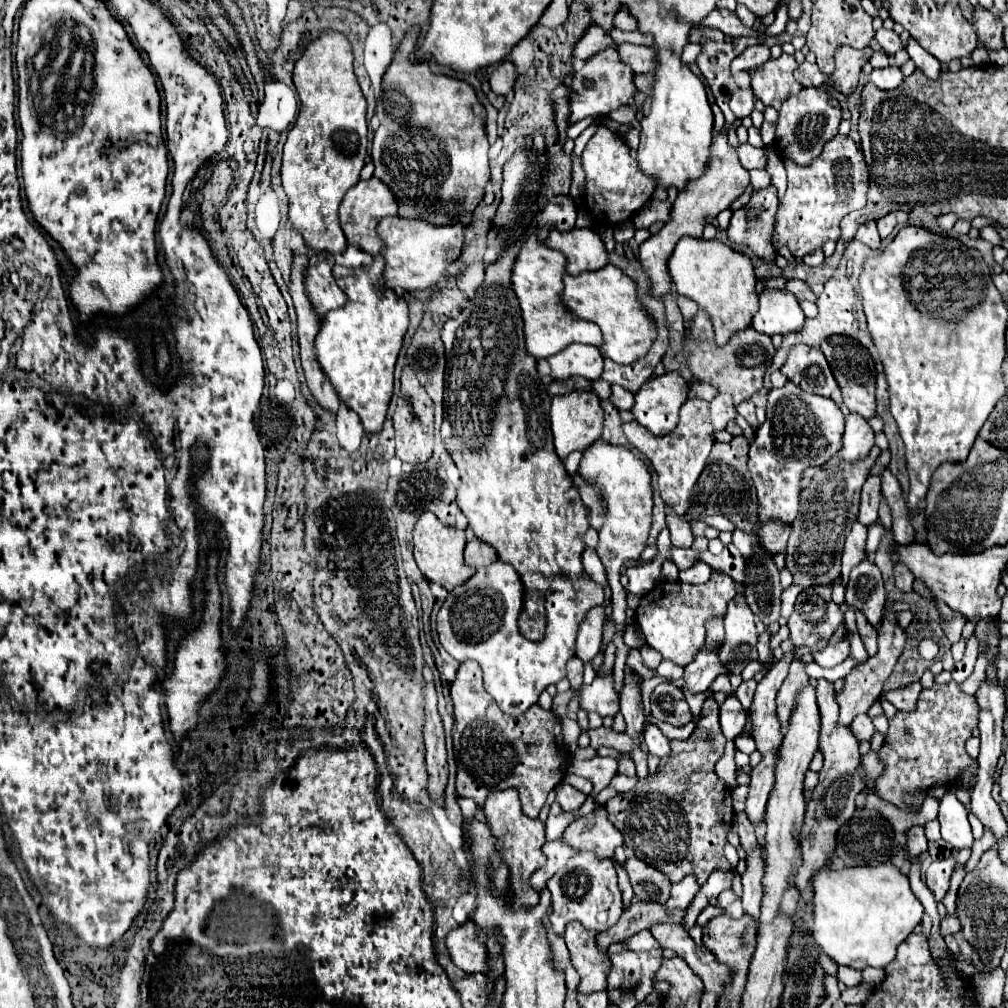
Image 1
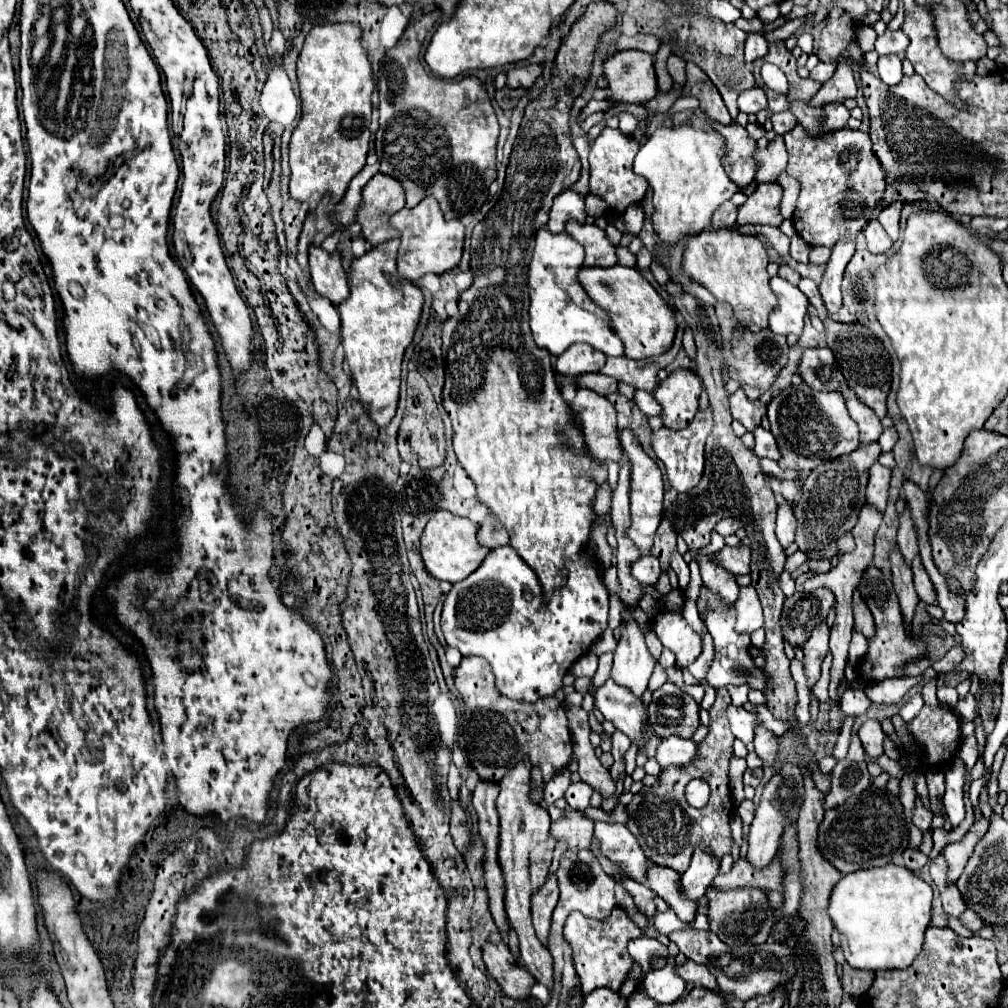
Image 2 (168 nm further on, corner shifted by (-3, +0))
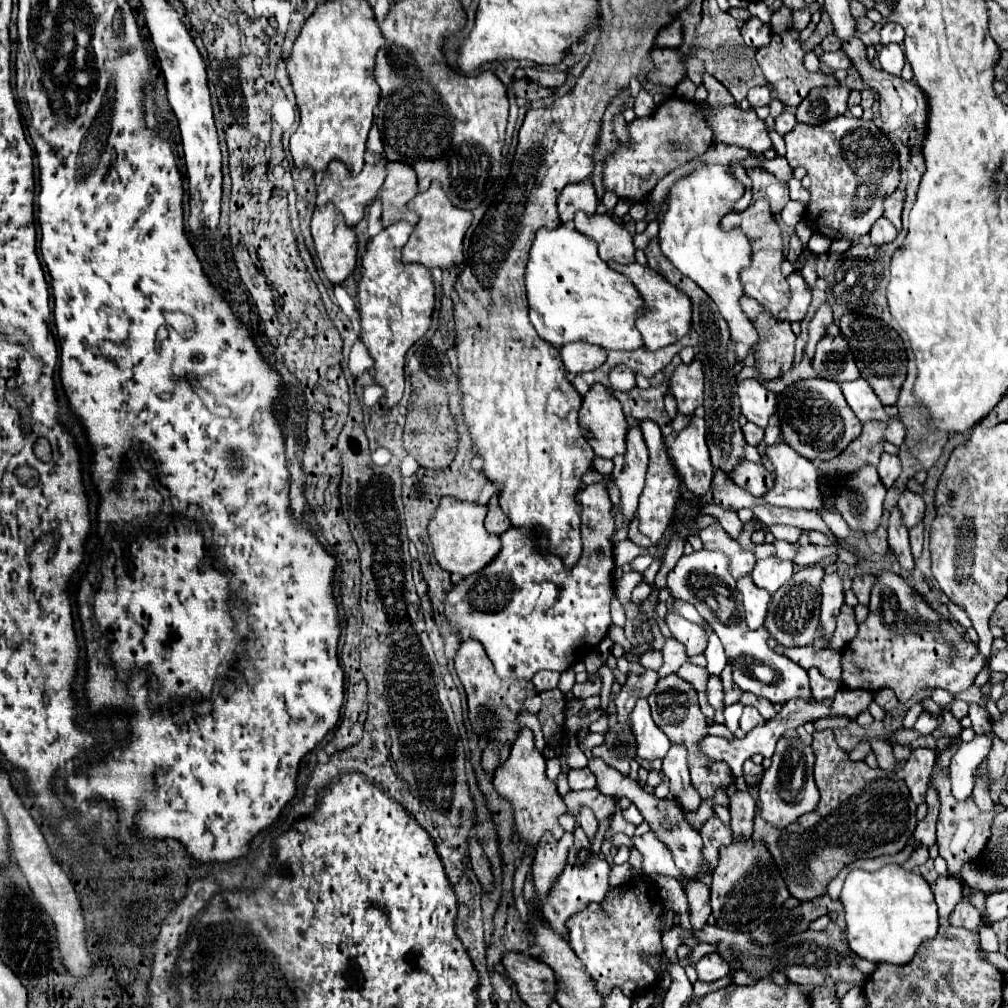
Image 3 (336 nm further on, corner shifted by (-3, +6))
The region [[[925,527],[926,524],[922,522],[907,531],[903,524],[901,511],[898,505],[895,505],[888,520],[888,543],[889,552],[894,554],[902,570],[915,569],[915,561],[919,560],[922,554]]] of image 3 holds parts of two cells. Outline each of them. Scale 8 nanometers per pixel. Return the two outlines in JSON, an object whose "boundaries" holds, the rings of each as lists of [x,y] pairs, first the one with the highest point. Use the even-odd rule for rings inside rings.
{"boundaries":[[[[898,505],[891,512],[888,520],[888,543],[890,553],[894,554],[902,570],[915,569],[915,561],[911,552],[909,531],[905,528]]],[[[922,522],[920,524],[917,524],[917,526],[911,528],[911,530],[909,530],[910,547],[914,561],[919,560],[919,557],[921,557],[922,554],[925,527],[926,524]]]]}

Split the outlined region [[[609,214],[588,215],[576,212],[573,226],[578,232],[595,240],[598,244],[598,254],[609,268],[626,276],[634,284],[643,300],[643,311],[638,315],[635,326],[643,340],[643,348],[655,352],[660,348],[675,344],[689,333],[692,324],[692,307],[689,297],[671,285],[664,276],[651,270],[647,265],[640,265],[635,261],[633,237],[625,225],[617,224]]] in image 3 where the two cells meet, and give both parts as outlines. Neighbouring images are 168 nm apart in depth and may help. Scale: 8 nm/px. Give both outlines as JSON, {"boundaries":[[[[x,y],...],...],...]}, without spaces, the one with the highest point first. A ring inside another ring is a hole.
{"boundaries":[[[[576,212],[573,226],[578,232],[595,240],[601,260],[618,264],[632,264],[635,261],[633,237],[625,225],[617,224],[609,214],[588,215]]],[[[607,261],[607,266],[626,276],[634,284],[643,300],[643,311],[638,315],[635,326],[640,332],[643,340],[643,348],[655,352],[660,348],[675,344],[683,336],[689,333],[692,324],[692,307],[689,297],[671,285],[664,276],[651,270],[647,265],[640,265],[638,262],[632,264],[618,264],[614,261]]]]}

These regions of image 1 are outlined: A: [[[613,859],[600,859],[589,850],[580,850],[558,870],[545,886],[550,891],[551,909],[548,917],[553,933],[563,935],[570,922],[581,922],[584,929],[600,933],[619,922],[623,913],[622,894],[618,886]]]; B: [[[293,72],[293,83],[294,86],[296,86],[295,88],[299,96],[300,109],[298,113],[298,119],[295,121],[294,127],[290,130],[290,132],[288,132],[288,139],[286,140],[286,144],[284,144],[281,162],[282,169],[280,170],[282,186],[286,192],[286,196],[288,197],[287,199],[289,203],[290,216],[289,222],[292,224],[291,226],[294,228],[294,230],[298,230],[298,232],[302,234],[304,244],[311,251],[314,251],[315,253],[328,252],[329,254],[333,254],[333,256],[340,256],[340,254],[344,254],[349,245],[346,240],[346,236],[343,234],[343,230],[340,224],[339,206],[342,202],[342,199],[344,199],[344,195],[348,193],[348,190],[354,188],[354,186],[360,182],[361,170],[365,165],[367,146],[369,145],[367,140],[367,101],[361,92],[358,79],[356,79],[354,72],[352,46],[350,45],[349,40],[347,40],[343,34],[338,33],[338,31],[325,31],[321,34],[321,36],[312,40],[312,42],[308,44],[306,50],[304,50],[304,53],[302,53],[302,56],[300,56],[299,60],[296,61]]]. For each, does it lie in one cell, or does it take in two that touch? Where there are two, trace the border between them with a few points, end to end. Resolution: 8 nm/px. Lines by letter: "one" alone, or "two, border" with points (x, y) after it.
A: one
B: one

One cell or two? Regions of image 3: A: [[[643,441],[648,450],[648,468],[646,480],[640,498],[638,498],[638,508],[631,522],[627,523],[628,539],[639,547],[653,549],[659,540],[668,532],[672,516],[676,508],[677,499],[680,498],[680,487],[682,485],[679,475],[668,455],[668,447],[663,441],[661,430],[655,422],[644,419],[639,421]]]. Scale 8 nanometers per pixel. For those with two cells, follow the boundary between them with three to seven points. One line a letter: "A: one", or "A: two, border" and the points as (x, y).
A: two, border (636, 512), (638, 529), (653, 545)

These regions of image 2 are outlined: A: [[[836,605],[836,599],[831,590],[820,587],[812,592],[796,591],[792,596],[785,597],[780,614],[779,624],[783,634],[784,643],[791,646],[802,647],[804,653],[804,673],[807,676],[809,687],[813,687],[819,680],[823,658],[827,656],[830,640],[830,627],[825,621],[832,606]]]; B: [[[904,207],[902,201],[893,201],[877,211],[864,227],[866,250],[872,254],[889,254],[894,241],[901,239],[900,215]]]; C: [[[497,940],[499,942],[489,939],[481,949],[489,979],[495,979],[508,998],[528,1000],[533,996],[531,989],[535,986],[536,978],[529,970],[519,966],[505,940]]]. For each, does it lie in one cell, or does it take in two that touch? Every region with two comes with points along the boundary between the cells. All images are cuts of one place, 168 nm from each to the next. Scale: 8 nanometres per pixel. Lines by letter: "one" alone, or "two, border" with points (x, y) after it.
A: two, border (824, 621), (821, 620), (812, 629), (802, 646)
B: two, border (873, 217), (883, 229), (893, 241)
C: one

